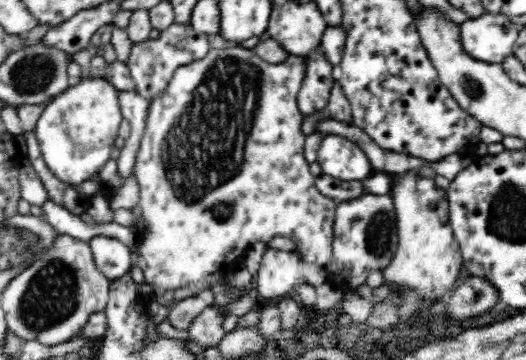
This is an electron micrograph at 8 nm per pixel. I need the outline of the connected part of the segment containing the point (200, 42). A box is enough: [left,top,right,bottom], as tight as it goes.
[127,21,210,100]

